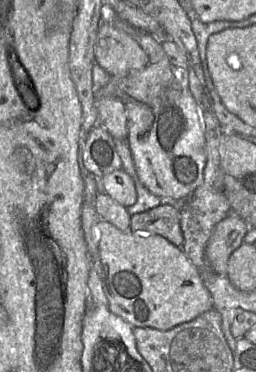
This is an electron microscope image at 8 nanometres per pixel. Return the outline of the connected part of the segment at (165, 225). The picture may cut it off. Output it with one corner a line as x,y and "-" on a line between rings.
163,202
155,208
131,215
130,230
141,234
159,234
178,247
184,243
179,205
173,202

